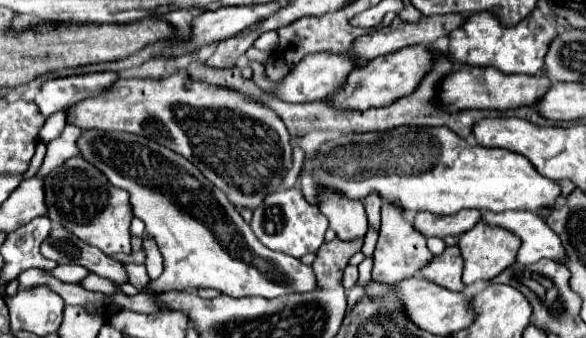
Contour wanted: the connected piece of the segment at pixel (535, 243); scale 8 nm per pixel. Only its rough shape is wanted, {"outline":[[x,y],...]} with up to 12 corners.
{"outline":[[531,211],[483,215],[519,235],[519,263],[543,257],[565,263],[559,235]]}

